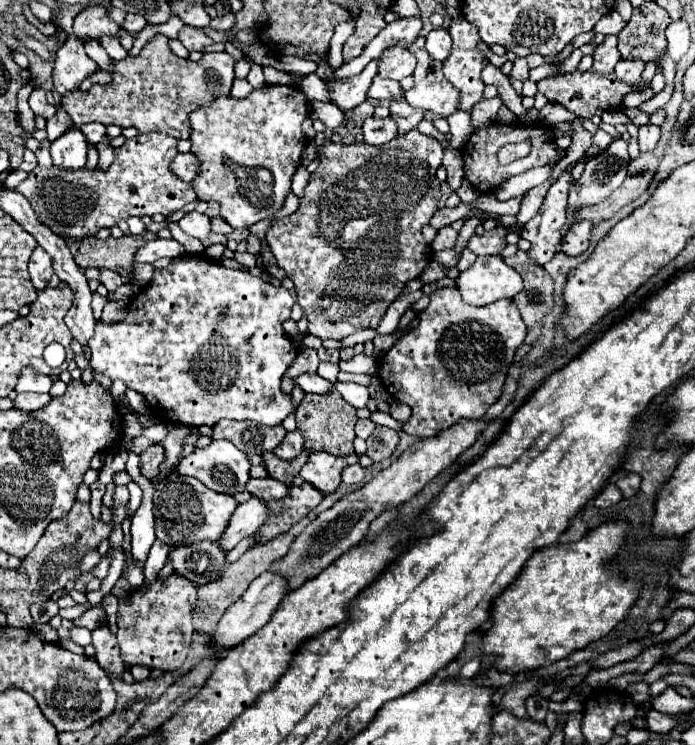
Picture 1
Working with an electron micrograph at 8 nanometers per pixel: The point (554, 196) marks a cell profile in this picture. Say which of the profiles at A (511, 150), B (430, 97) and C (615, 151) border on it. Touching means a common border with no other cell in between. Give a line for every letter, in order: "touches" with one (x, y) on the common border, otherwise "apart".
A: apart
B: apart
C: touches (567, 198)

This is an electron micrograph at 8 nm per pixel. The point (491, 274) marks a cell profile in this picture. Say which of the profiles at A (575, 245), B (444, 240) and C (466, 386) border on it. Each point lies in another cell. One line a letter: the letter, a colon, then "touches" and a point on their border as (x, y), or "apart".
A: apart
B: apart
C: touches (478, 305)

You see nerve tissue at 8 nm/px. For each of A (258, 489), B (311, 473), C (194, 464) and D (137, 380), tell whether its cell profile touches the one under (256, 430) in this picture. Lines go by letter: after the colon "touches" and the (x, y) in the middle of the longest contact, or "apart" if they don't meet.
A: apart
B: apart
C: touches (231, 443)
D: touches (248, 420)

